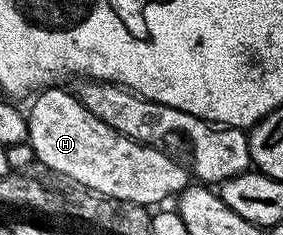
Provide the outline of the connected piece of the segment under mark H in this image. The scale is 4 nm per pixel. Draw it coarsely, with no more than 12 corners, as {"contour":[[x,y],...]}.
{"contour":[[71,91],[27,109],[39,163],[103,196],[163,205],[181,161],[118,134]]}

